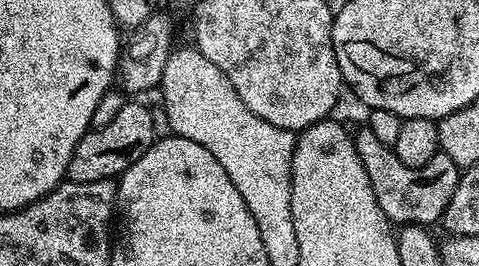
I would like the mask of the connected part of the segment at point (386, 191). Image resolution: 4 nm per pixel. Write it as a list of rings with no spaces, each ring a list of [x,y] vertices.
[[[360,129],[360,132],[355,132],[354,138],[358,157],[362,157],[370,185],[374,185],[374,197],[378,197],[378,205],[382,205],[382,213],[386,213],[389,223],[433,225],[432,223],[439,224],[443,220],[446,205],[450,205],[450,197],[454,197],[454,189],[462,174],[461,168],[456,167],[450,157],[437,153],[430,161],[426,161],[426,165],[411,167],[402,165],[395,150],[382,145],[382,141],[374,137],[374,133]]]

